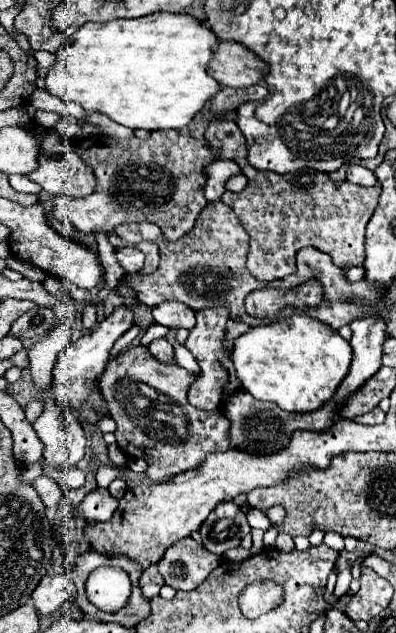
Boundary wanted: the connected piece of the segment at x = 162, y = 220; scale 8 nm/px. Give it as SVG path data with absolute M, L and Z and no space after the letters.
M223 86L215 96L211 96L211 100L207 100L207 104L199 112L199 116L195 120L191 120L191 124L187 124L187 128L155 130L153 136L147 140L139 140L135 136L129 140L113 140L105 134L81 138L75 146L75 152L79 152L79 158L83 158L83 162L93 168L95 178L97 178L97 186L91 196L83 196L83 198L59 196L59 198L55 198L53 210L51 210L55 220L65 222L67 226L79 230L81 234L89 234L93 238L99 232L105 232L105 234L109 234L109 241L114 248L125 247L126 241L119 238L113 228L119 224L129 224L129 222L145 222L147 220L147 222L157 224L169 240L181 238L185 232L189 232L193 228L199 212L207 206L207 200L203 196L203 186L205 186L203 168L207 164L211 164L215 160L215 156L209 150L203 134L215 114L229 114L233 110L235 110L235 88Z

